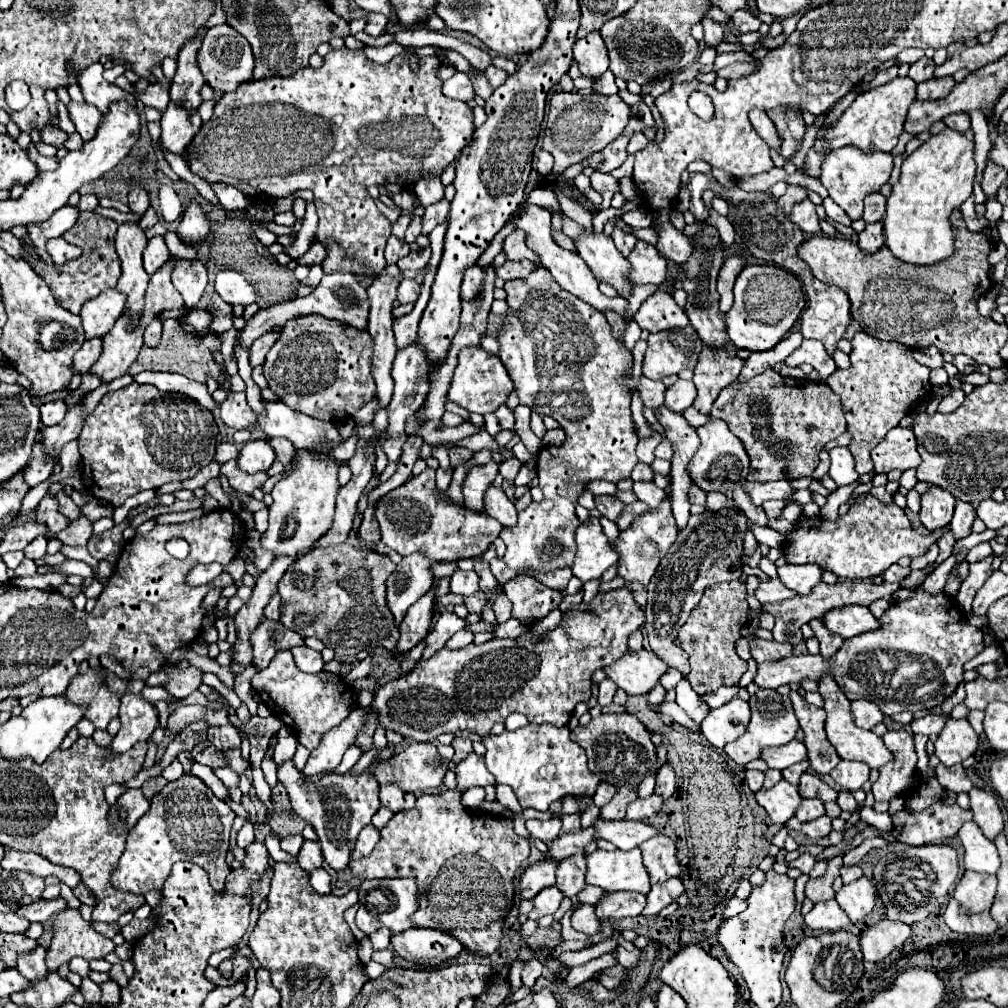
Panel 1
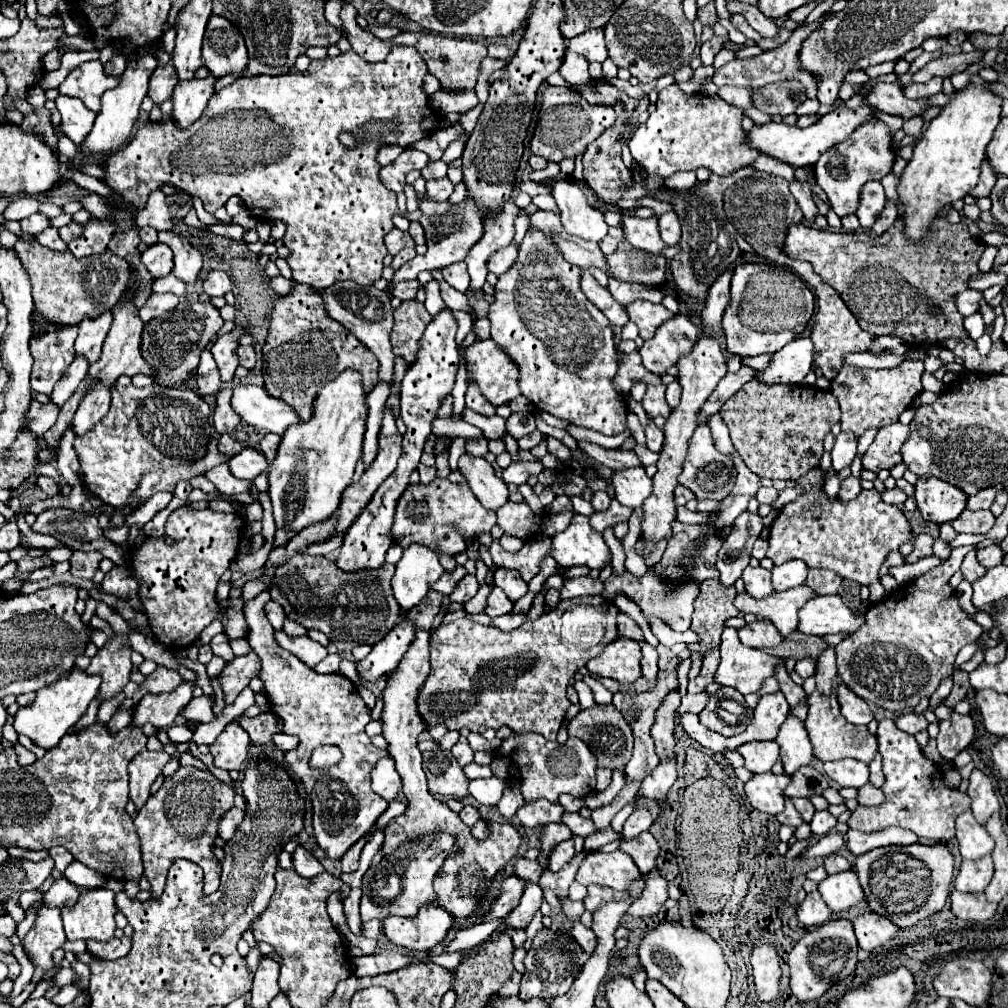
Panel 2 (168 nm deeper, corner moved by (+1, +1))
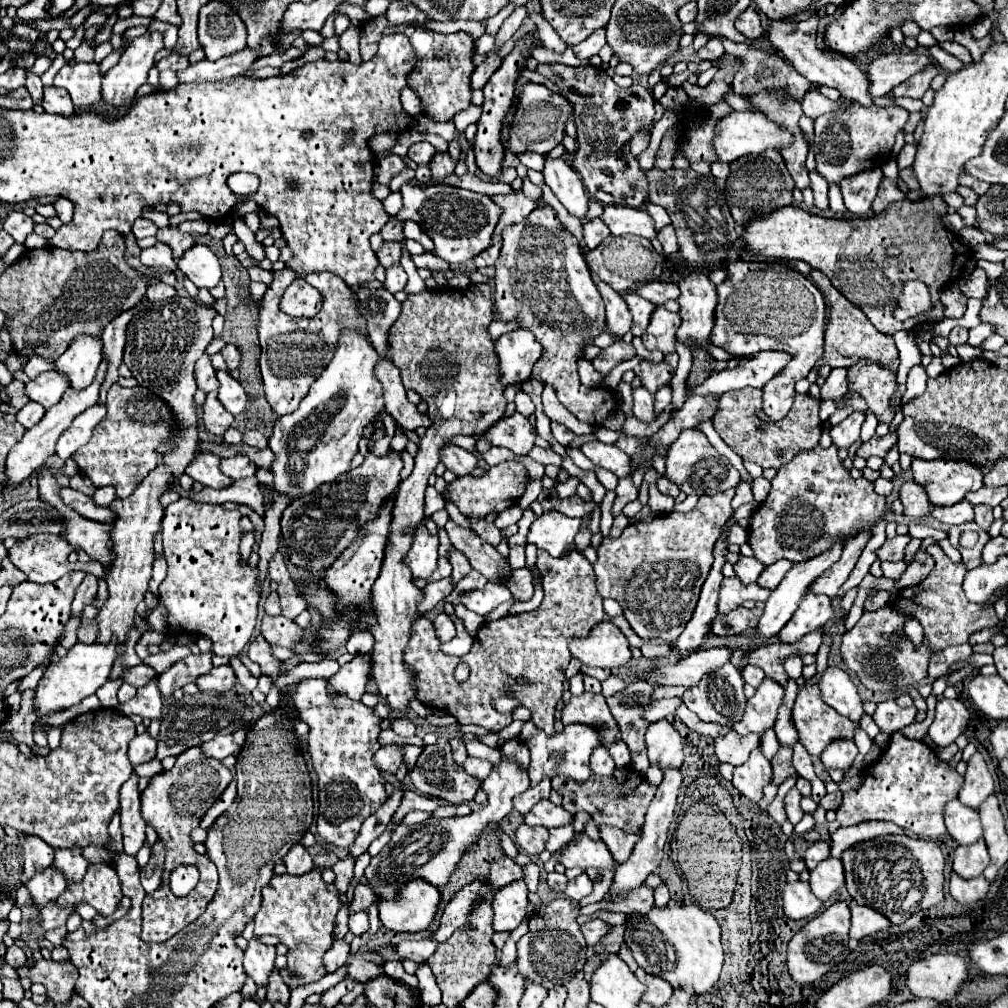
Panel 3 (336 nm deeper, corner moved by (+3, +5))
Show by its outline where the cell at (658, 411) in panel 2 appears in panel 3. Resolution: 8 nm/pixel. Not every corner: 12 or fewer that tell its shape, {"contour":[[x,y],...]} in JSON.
{"contour":[[643,359],[633,371],[651,393],[675,373],[665,361]]}

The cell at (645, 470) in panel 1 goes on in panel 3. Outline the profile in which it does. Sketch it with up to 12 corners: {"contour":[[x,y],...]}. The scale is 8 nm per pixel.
{"contour":[[551,421],[551,431],[565,447],[575,439],[565,425]]}

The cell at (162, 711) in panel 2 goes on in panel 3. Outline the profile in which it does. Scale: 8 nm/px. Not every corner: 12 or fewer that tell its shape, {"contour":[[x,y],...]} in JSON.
{"contour":[[213,653],[187,655],[159,675],[161,695],[213,669]]}

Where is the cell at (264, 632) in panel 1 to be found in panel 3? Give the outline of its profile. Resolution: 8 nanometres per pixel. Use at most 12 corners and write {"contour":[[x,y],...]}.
{"contour":[[231,665],[213,667],[197,677],[201,691],[229,691],[235,685]]}

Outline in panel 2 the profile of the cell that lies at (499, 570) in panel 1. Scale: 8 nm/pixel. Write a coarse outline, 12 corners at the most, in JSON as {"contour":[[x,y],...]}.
{"contour":[[551,537],[527,541],[509,553],[499,541],[489,549],[495,567],[517,569],[525,581],[539,573],[551,555]]}

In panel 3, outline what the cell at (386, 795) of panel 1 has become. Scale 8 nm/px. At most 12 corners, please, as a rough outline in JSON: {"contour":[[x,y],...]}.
{"contour":[[385,745],[375,753],[381,771],[397,773],[403,763],[399,745]]}

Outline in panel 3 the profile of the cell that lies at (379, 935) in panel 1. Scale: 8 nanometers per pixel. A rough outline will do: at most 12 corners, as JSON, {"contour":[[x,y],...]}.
{"contour":[[365,911],[349,915],[349,931],[363,935],[369,929]]}

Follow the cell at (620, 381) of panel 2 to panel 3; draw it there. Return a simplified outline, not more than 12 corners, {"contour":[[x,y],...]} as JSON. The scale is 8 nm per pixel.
{"contour":[[617,341],[591,359],[601,375],[635,357],[635,347]]}

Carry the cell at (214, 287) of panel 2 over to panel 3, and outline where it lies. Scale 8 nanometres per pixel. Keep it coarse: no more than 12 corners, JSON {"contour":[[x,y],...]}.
{"contour":[[193,245],[177,267],[197,285],[211,289],[221,267],[207,245]]}

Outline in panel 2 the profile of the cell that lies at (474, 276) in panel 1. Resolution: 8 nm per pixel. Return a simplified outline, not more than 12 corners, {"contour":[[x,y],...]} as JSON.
{"contour":[[463,261],[445,267],[443,279],[467,291],[469,273]]}

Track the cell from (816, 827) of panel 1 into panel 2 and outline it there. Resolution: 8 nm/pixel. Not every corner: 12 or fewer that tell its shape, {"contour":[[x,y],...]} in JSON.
{"contour":[[785,797],[785,811],[779,813],[783,825],[799,827],[803,817],[799,817],[797,809],[788,797]]}

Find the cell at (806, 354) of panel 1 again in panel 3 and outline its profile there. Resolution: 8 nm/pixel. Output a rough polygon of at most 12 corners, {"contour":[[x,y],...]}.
{"contour":[[761,351],[745,365],[711,373],[691,395],[761,389],[791,357]]}

